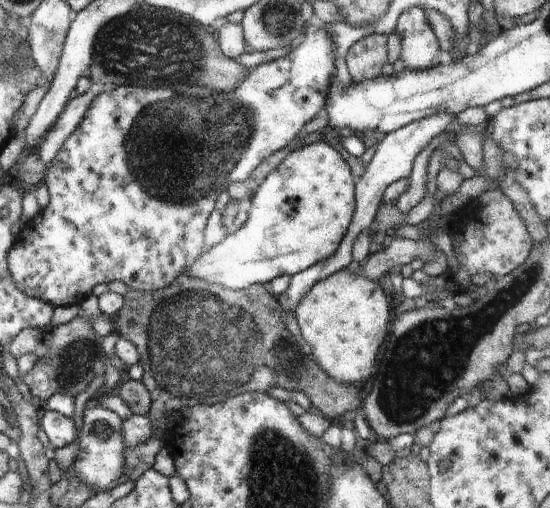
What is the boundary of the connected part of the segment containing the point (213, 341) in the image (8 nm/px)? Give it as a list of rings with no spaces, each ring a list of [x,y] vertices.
[[[182,275],[171,285],[155,291],[129,288],[123,299],[124,306],[118,312],[115,329],[120,337],[129,340],[137,348],[137,363],[144,369],[141,381],[151,396],[147,416],[155,428],[155,433],[144,444],[124,452],[122,472],[132,482],[152,468],[156,454],[165,448],[169,441],[166,425],[175,411],[199,404],[216,404],[240,393],[267,393],[278,386],[304,393],[312,403],[313,410],[318,410],[329,420],[340,418],[349,410],[358,410],[360,406],[359,389],[355,385],[334,380],[319,367],[311,353],[305,354],[300,349],[304,340],[296,338],[286,329],[283,308],[270,292],[268,284],[256,283],[244,291],[233,291],[190,275]]]

